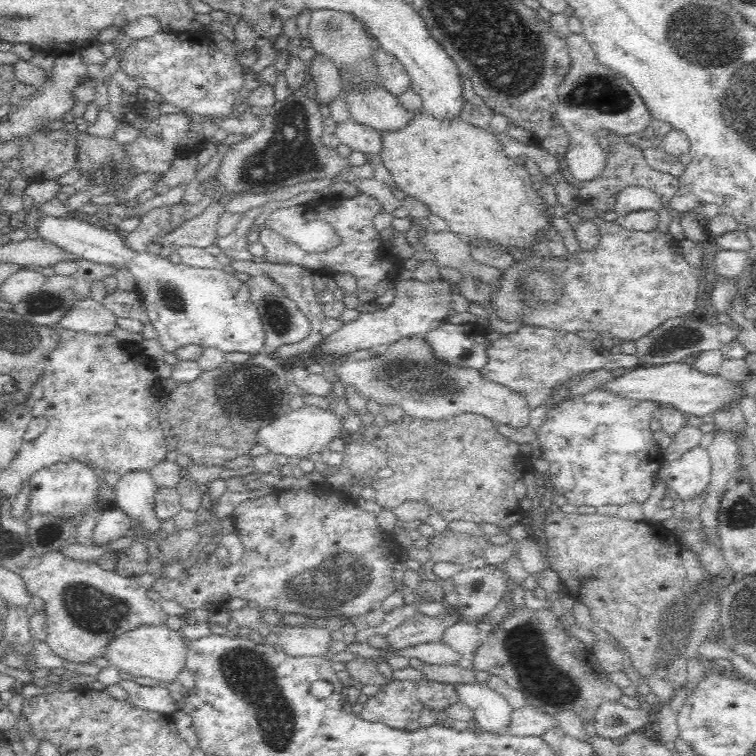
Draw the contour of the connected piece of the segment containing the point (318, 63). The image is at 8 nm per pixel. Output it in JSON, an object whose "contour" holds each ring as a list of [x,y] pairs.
{"contour":[[[316,51],[308,65],[308,76],[316,81],[315,95],[320,100],[320,105],[327,105],[327,102],[338,95],[341,89],[340,77],[338,77],[337,65],[328,55]]]}

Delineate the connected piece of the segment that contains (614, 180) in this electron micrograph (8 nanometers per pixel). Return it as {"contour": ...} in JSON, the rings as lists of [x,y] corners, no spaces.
{"contour":[[[597,128],[594,134],[599,145],[606,151],[607,163],[601,174],[596,176],[594,180],[576,181],[573,184],[577,188],[577,196],[582,205],[588,206],[598,215],[602,215],[613,210],[617,194],[624,187],[638,185],[653,190],[661,200],[662,206],[669,210],[670,197],[674,196],[675,192],[678,192],[680,186],[679,177],[652,168],[648,164],[640,146],[638,144],[630,144],[626,140],[626,136],[606,128]]]}

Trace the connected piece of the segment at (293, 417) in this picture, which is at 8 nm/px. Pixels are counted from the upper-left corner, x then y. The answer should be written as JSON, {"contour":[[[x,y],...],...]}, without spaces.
{"contour":[[[303,404],[299,409],[286,408],[276,420],[260,426],[254,432],[253,442],[264,446],[266,450],[277,456],[303,458],[322,452],[328,448],[329,443],[335,437],[347,438],[343,428],[343,420],[338,418],[332,409],[322,410]]]}

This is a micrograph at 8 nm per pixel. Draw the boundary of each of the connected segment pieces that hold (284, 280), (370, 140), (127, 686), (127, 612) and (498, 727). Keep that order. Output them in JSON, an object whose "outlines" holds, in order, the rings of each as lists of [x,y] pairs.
{"outlines":[[[[250,259],[231,261],[230,268],[240,273],[255,275],[266,273],[277,280],[298,308],[307,316],[311,332],[318,332],[326,338],[343,323],[339,318],[331,319],[323,315],[320,300],[312,286],[313,276],[317,273],[297,264],[270,264],[255,262]]],[[[350,116],[335,123],[334,134],[339,144],[346,144],[352,151],[361,151],[370,158],[379,155],[381,138],[378,131],[371,126],[358,123]]],[[[118,679],[120,688],[128,692],[127,701],[135,708],[148,712],[158,712],[162,714],[173,714],[180,708],[176,704],[176,699],[172,697],[164,684],[152,687],[142,687],[134,680]]],[[[61,551],[48,552],[43,556],[35,555],[24,568],[21,579],[34,596],[44,600],[46,623],[46,644],[50,650],[66,664],[90,664],[96,658],[105,656],[105,650],[117,639],[117,636],[141,626],[165,625],[170,620],[159,602],[148,597],[148,589],[138,582],[136,576],[122,576],[113,570],[106,570],[93,561],[76,561],[64,556]]],[[[477,680],[470,683],[456,681],[451,685],[457,700],[474,713],[477,724],[490,732],[505,733],[505,724],[513,709],[501,694],[490,689],[487,682]]]]}

